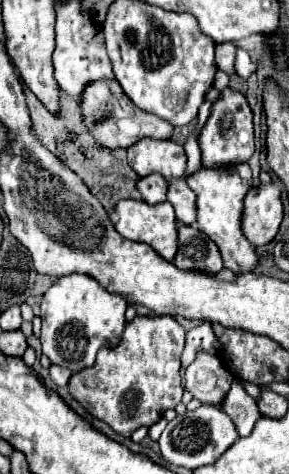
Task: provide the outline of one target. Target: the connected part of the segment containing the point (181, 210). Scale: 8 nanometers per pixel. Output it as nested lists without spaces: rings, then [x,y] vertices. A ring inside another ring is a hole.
[[[177,178],[177,180],[171,180],[169,182],[167,200],[175,208],[179,222],[183,222],[187,226],[195,226],[197,224],[195,194],[193,194],[193,190],[187,186],[187,182],[183,178]]]

